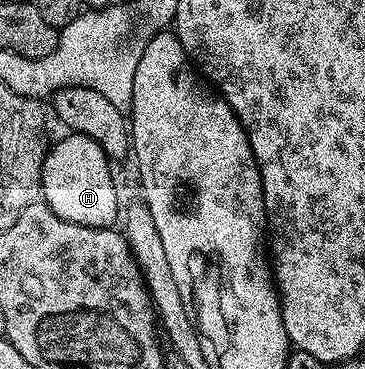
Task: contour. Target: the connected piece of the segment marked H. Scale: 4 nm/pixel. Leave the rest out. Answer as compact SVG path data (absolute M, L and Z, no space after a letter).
M67 133L67 136L60 141L59 144L52 146L47 154L43 156L43 190L41 192L42 202L46 203L49 209L53 209L53 213L57 213L59 219L69 221L73 225L85 225L86 227L110 227L116 226L115 218L117 220L121 215L121 201L119 203L119 195L115 192L115 179L111 176L111 167L113 167L112 160L108 159L107 154L101 149L101 145L97 145L97 141L93 141L87 135L78 133Z

